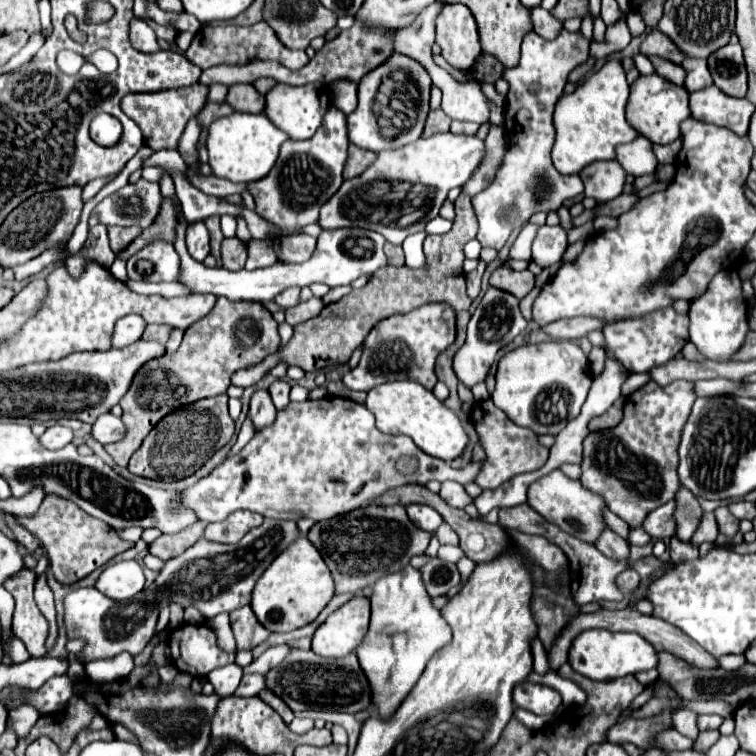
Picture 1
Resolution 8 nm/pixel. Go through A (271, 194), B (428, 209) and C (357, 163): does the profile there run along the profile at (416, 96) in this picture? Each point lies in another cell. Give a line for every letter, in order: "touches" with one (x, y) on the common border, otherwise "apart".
A: touches (346, 130)
B: touches (399, 147)
C: touches (362, 148)

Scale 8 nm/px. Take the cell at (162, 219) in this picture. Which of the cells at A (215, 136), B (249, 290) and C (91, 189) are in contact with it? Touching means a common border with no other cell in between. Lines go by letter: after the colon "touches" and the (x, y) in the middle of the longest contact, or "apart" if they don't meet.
A: apart
B: touches (174, 227)
C: apart

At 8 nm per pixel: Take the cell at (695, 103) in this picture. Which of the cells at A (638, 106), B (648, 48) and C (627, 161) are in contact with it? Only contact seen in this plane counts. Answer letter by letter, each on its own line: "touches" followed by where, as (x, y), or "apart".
A: touches (688, 105)
B: apart
C: apart

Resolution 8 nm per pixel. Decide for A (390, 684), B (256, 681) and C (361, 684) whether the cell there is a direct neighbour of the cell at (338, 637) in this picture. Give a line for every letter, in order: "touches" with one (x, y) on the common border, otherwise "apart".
A: touches (368, 625)
B: apart
C: touches (330, 657)

